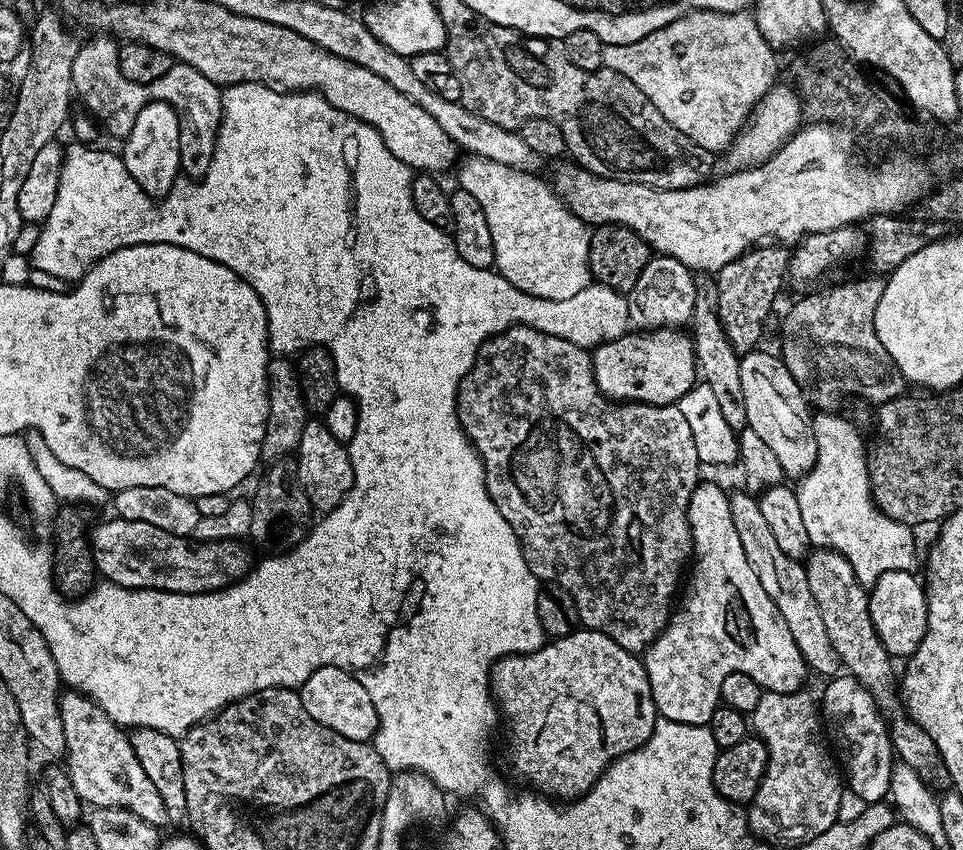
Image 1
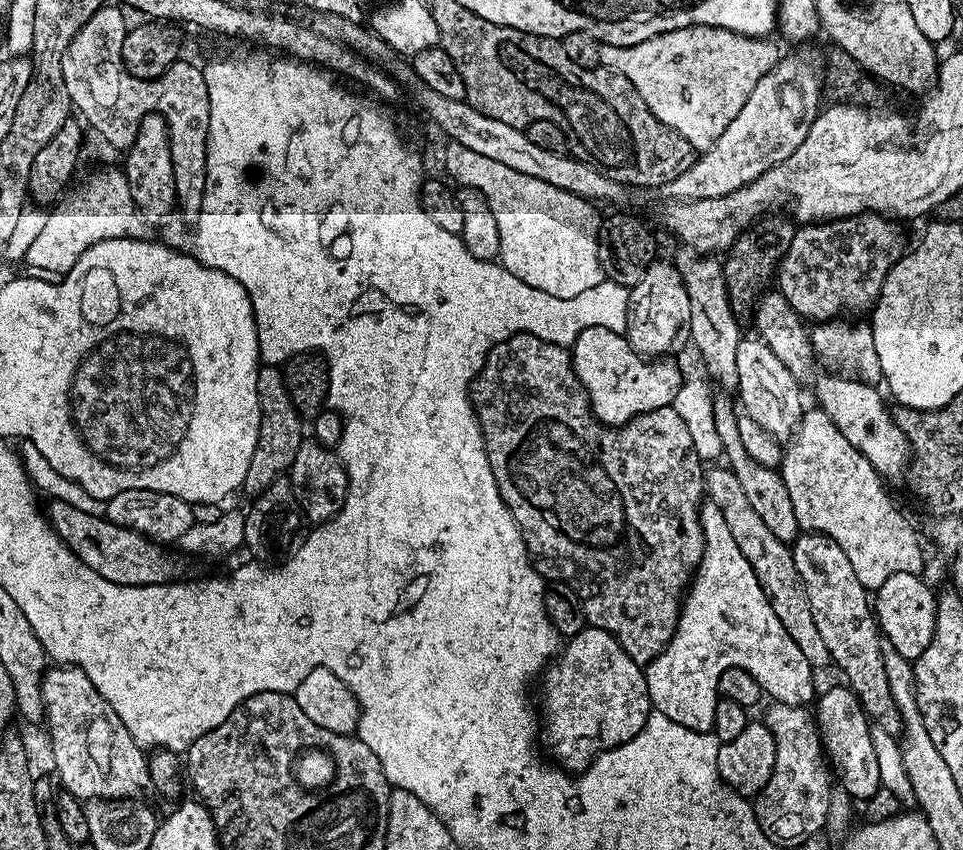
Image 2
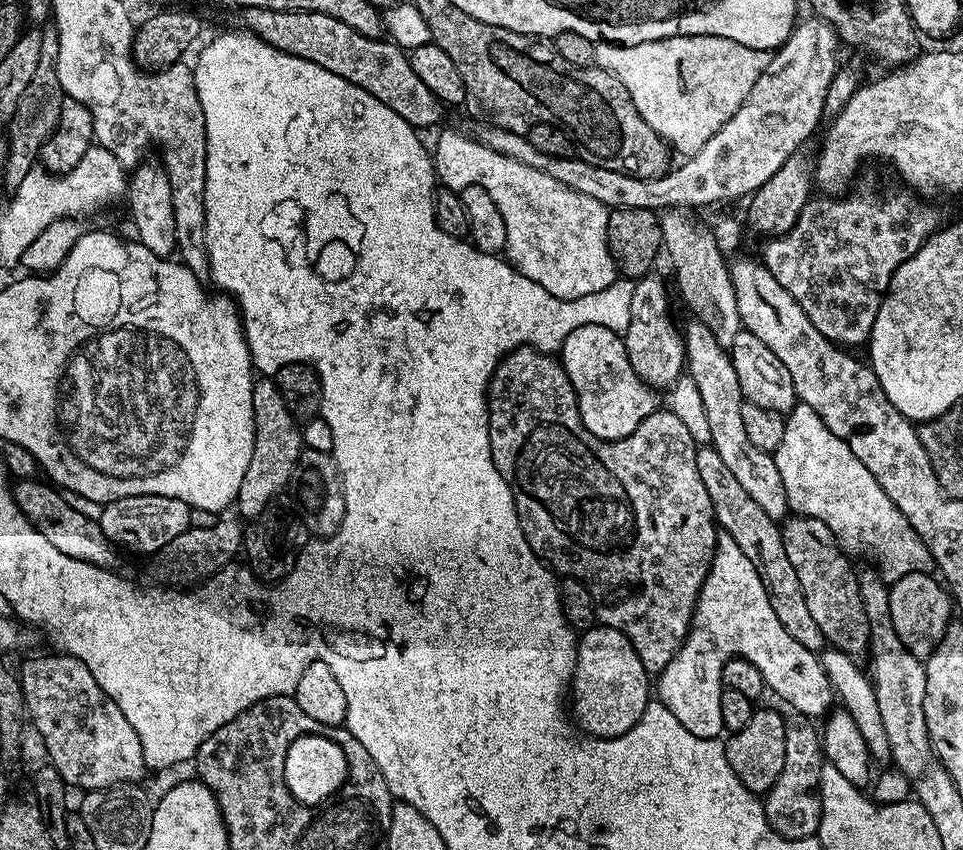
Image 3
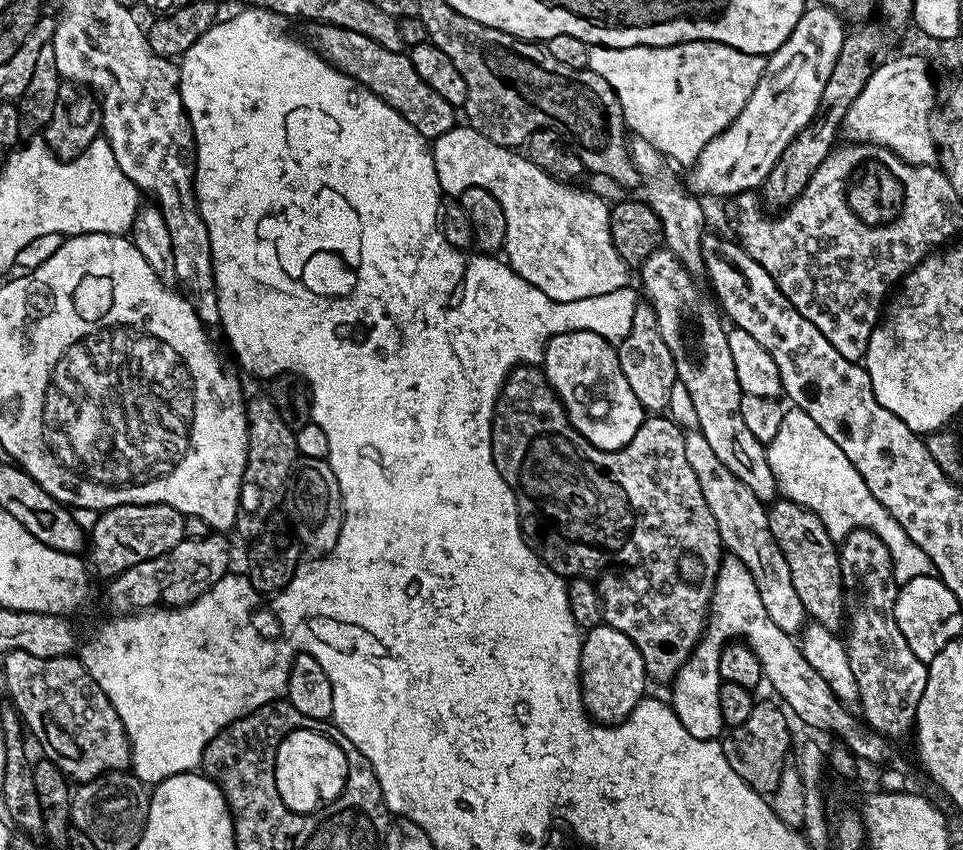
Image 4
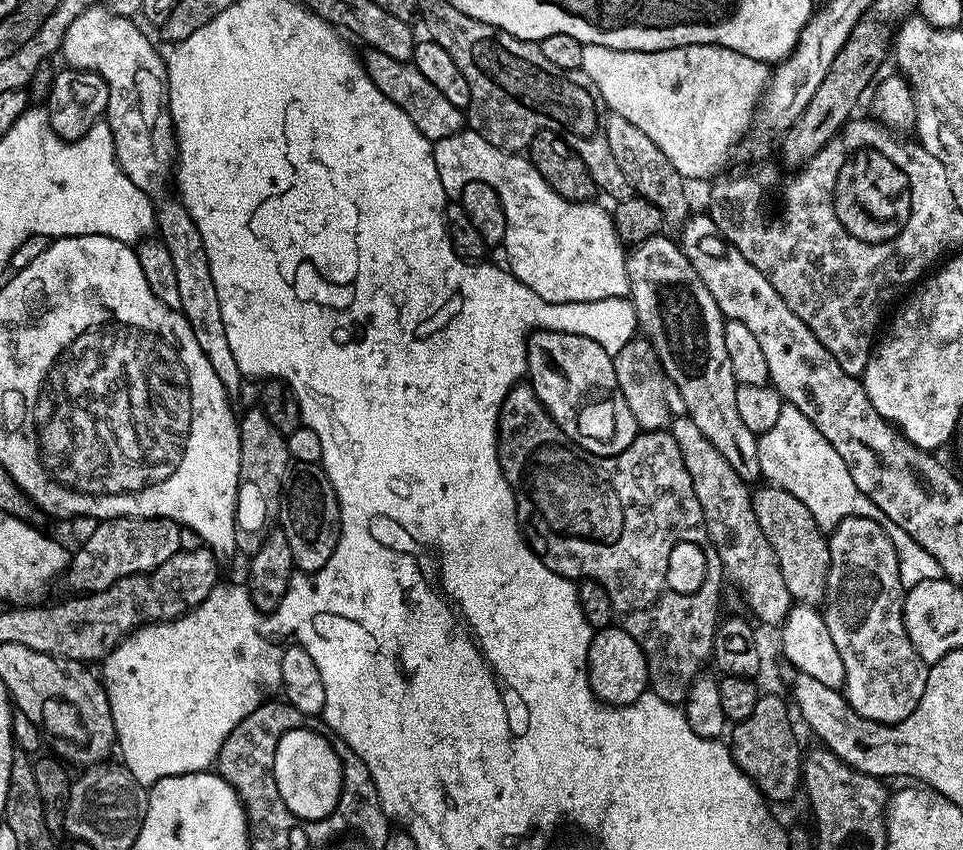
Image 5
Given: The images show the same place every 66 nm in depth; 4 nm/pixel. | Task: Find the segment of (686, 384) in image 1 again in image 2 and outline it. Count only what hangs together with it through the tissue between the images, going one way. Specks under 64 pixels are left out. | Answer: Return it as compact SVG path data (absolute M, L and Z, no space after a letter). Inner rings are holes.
M602 327L587 328L578 336L576 343L571 345L572 365L576 367L584 388L588 391L588 400L592 403L592 412L606 425L619 426L641 416L643 412L666 408L677 403L676 395L680 392L680 368L672 358L648 359L639 356L630 346L627 335L606 330Z

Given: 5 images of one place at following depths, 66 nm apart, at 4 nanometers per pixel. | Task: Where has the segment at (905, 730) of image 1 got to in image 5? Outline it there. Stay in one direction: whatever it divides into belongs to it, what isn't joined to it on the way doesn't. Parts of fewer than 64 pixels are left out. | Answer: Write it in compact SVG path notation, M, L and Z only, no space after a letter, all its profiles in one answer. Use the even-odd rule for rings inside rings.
M769 484L758 487L758 490L752 492L755 518L762 534L775 551L786 590L790 592L795 603L819 605L824 599L830 564L830 550L825 531L817 526L810 510L798 501L794 494Z

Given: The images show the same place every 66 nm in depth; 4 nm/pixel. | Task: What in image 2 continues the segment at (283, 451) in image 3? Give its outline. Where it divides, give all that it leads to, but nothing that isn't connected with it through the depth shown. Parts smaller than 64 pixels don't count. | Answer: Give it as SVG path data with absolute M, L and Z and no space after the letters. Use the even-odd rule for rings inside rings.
M261 367L258 374L258 404L262 410L258 446L254 446L254 458L250 458L250 470L246 470L242 485L243 491L248 491L252 498L259 496L291 469L294 454L298 454L298 446L306 439L305 425L290 398L290 390L286 388L284 374L279 367Z

